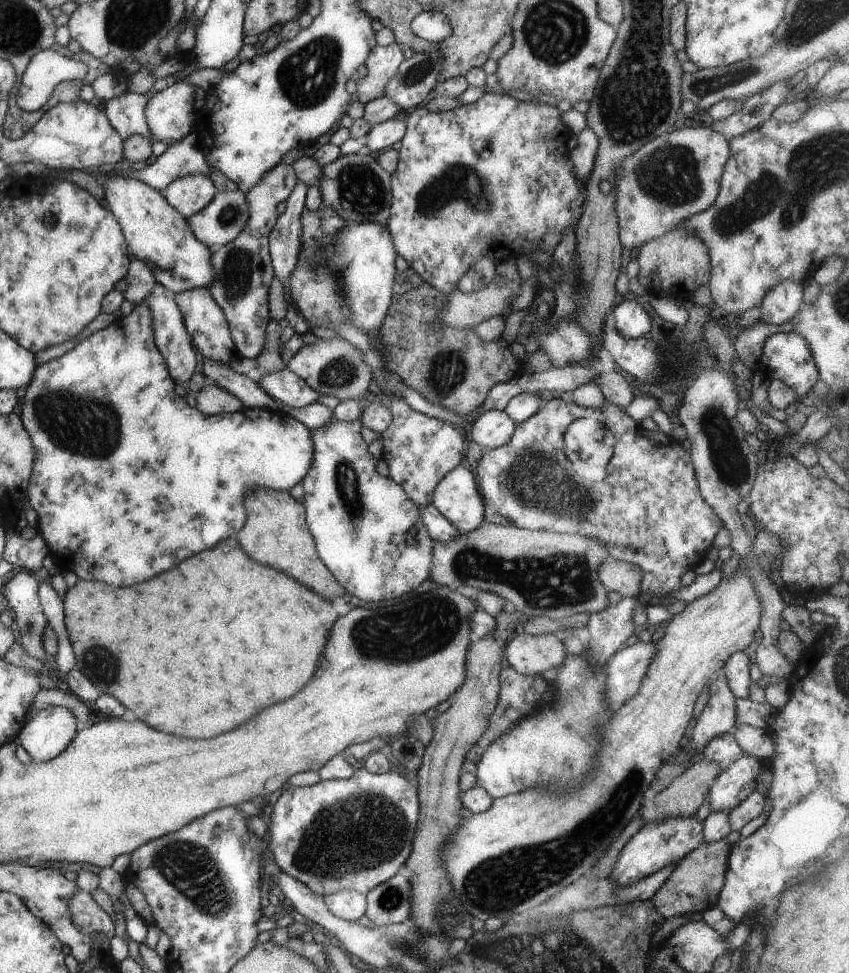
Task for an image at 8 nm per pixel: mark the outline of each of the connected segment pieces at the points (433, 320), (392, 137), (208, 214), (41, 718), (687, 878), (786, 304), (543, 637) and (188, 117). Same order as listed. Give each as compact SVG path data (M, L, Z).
M425 282L408 292L393 294L376 338L388 355L387 368L405 386L416 390L427 402L444 406L460 415L468 415L483 402L486 392L493 385L517 376L522 371L522 362L513 356L509 344L500 336L485 342L471 328L454 329L447 326L438 317L438 308L444 306L446 298L447 295Z
M404 114L388 118L379 124L373 125L365 134L364 151L377 152L381 148L391 146L393 142L401 140L406 129Z
M217 191L211 202L187 218L192 235L207 248L216 249L228 243L243 228L249 209L244 192Z
M49 706L23 723L14 740L36 763L57 756L73 740L80 725L65 707Z
M725 837L710 843L701 843L690 850L669 873L667 880L649 899L655 910L666 919L669 916L689 915L707 910L716 904L718 894L724 885L730 846Z
M781 281L772 286L760 302L759 320L777 325L789 321L802 305L803 286L804 283L795 281Z
M519 629L516 632L516 637L509 640L509 643L504 646L504 657L507 662L522 675L540 676L541 672L548 668L556 669L564 661L565 655L560 638L553 633L530 635Z
M181 79L149 95L144 115L150 134L161 142L179 140L193 130L195 87Z

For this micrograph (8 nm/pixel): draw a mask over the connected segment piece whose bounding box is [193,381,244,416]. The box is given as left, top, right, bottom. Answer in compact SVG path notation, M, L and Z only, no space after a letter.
M210 381L193 396L197 401L195 408L205 416L230 413L244 407L236 396Z

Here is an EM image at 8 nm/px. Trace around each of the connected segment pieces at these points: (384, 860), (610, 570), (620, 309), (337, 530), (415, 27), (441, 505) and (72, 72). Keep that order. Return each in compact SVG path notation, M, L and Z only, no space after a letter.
M361 767L346 779L323 779L310 786L285 788L273 806L264 841L281 872L298 880L317 896L343 889L366 895L404 864L412 847L418 810L416 787L409 780L395 772L373 774Z
M607 558L598 568L599 582L607 591L615 591L621 597L635 598L643 580L642 570L637 565Z
M623 301L613 308L613 328L628 339L636 339L641 336L648 336L649 317L635 303L635 301Z
M333 417L325 426L310 430L313 456L311 466L300 482L304 490L301 503L317 554L346 590L347 596L379 602L397 598L417 588L428 578L433 540L425 530L418 505L407 498L405 491L396 482L377 473L376 460L369 454L368 444L360 435L362 427L360 419L345 422Z
M431 8L416 14L408 27L413 35L431 44L439 44L452 31L450 21L444 13Z
M465 464L454 466L435 485L430 503L460 533L483 525L483 500L474 472Z
M49 49L32 56L21 74L16 105L25 112L41 108L51 96L53 87L68 79L81 79L86 69L81 61L65 60Z

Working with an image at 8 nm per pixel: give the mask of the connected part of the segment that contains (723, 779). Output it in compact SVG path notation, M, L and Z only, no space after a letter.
M741 756L723 767L709 787L705 798L705 802L710 804L711 811L715 809L729 811L748 797L754 790L759 769L759 760L754 756Z

